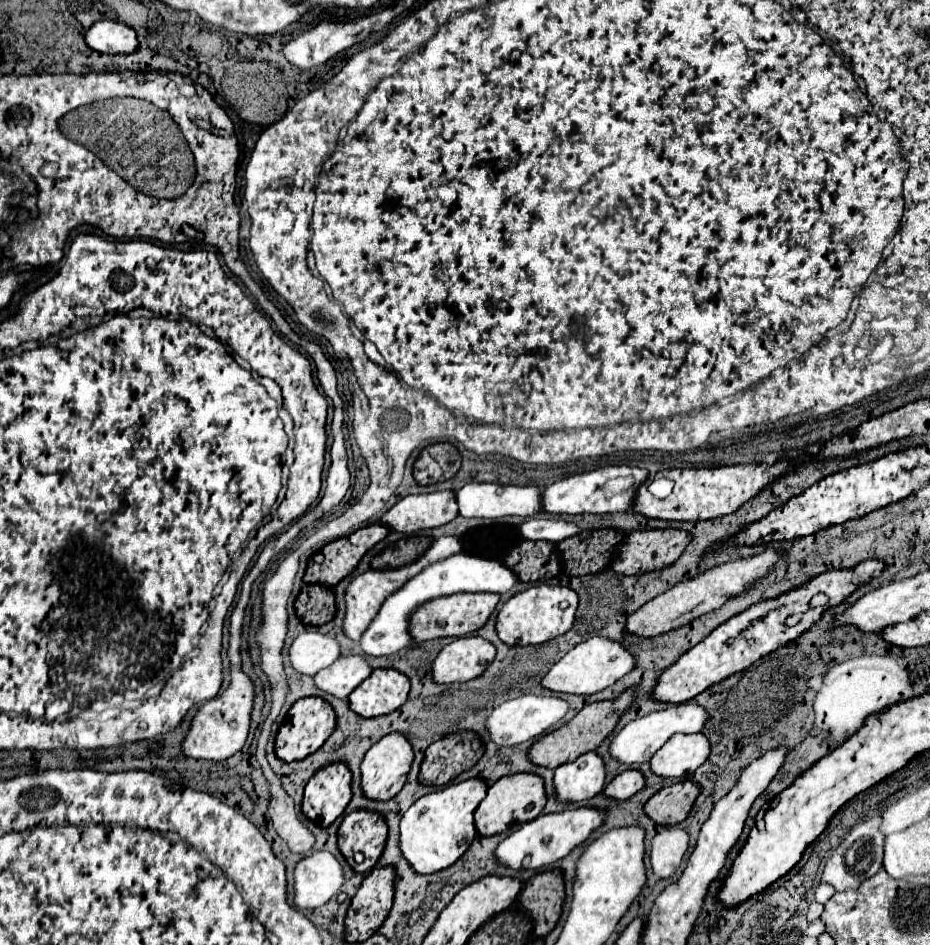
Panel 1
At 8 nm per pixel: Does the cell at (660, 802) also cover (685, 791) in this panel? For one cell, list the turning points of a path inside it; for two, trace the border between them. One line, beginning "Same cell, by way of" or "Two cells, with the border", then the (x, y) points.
Same cell, by way of (673, 800)

